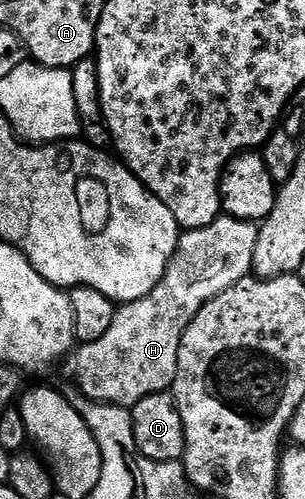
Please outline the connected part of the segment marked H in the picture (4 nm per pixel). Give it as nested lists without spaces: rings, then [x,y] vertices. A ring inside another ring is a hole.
[[[223,214],[210,222],[210,226],[187,229],[174,250],[174,258],[170,258],[162,282],[158,282],[158,286],[154,286],[146,298],[119,305],[114,314],[114,326],[110,326],[110,330],[106,330],[98,342],[80,344],[67,357],[68,372],[76,379],[75,387],[80,393],[102,404],[131,406],[150,394],[169,391],[176,377],[178,346],[182,346],[182,334],[186,334],[186,326],[194,322],[198,310],[202,310],[206,302],[230,290],[230,286],[250,275],[259,233],[260,229],[253,221],[236,220],[233,216]]]

